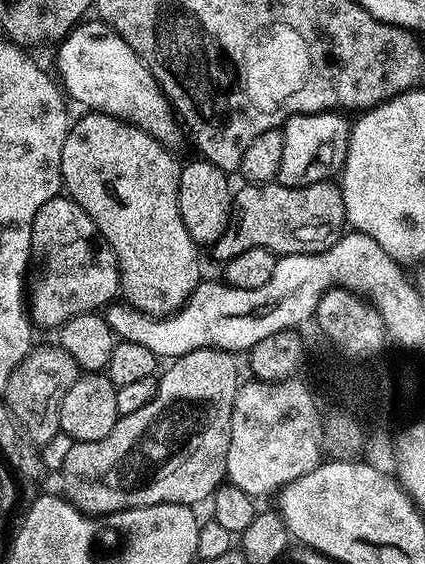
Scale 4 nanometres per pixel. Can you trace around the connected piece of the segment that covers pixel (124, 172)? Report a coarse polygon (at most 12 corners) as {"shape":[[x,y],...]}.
{"shape":[[89,112],[63,188],[117,260],[124,303],[172,316],[202,283],[182,165]]}

